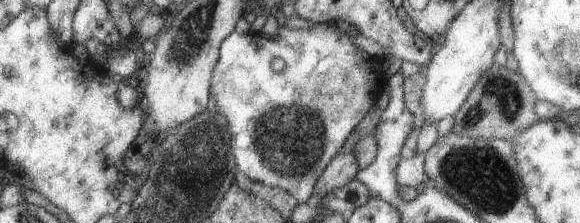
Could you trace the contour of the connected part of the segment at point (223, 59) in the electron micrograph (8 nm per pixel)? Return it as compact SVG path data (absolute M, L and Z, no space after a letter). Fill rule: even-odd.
M326 22L314 23L308 29L300 28L296 30L289 29L284 24L272 25L272 29L266 29L259 33L238 34L233 31L227 35L227 38L223 39L223 42L219 45L218 59L212 71L209 94L214 97L217 112L227 122L227 129L231 136L230 151L233 155L236 170L245 174L249 180L259 182L259 184L265 186L281 188L281 190L291 194L298 203L302 203L313 194L317 178L321 176L321 172L325 170L331 158L339 153L347 136L363 120L363 116L375 106L375 102L383 92L384 86L387 86L388 77L389 72L386 71L384 60L367 54L354 44L353 36L347 36L339 28L327 25ZM273 58L283 60L284 66L281 72L275 72L271 68Z

